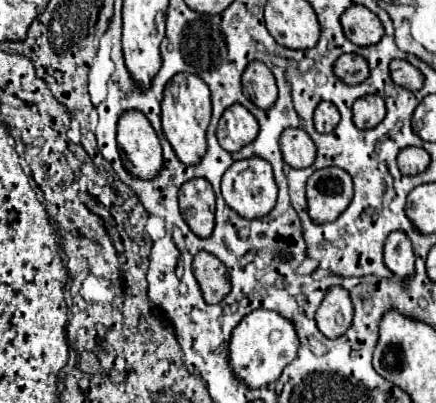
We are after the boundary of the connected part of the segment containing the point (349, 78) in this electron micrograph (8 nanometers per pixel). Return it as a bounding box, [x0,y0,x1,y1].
[334,55,368,85]

